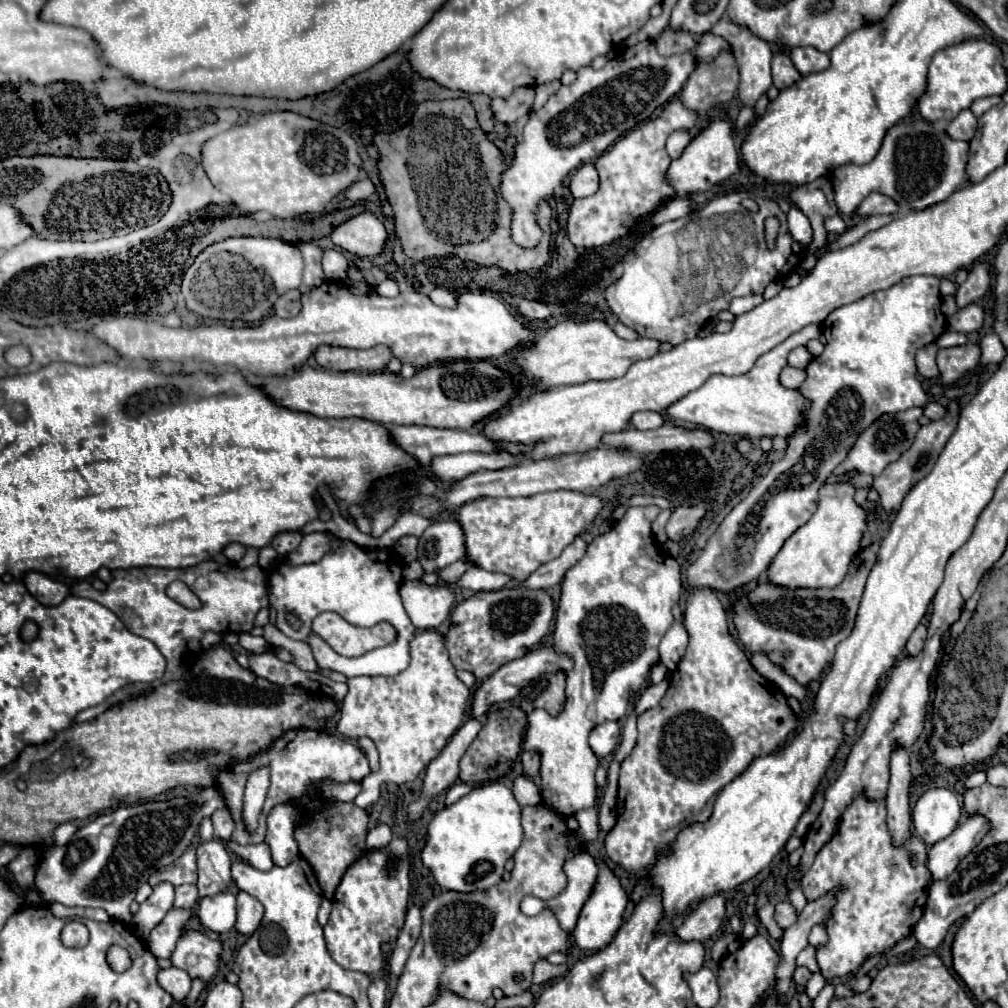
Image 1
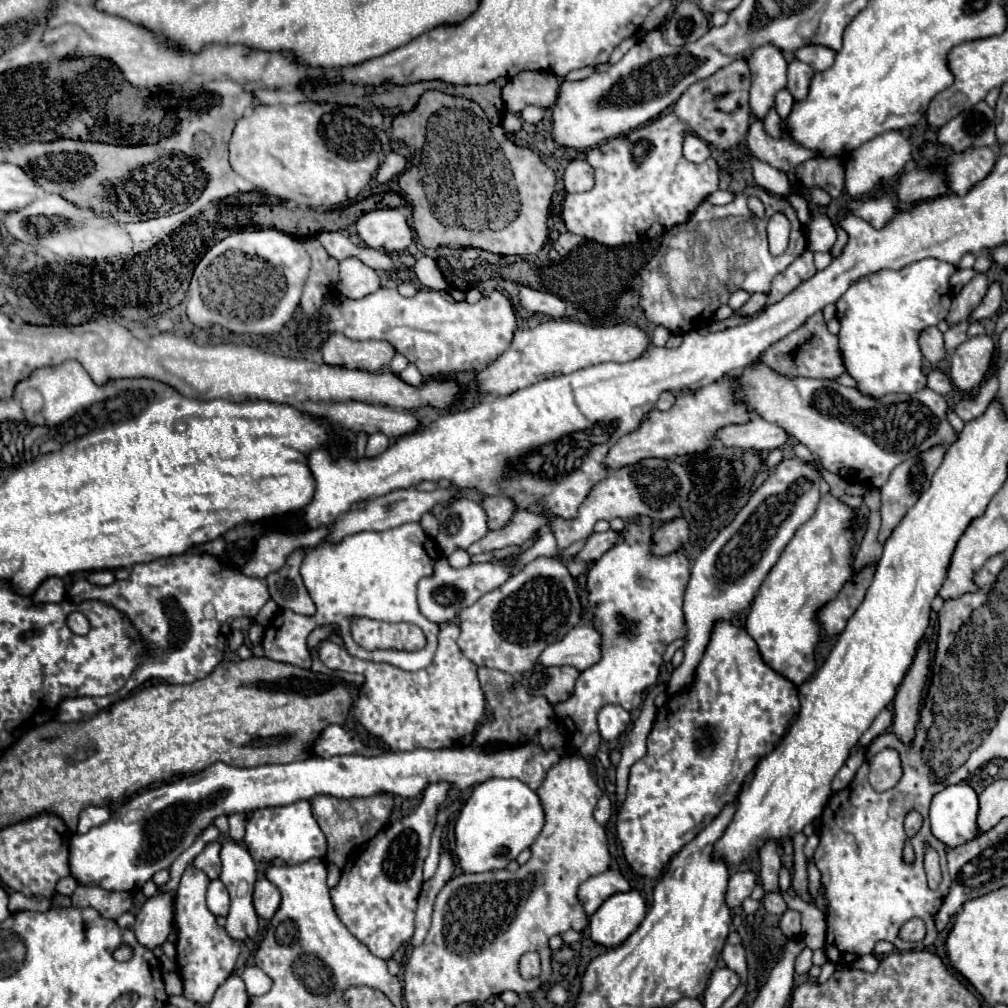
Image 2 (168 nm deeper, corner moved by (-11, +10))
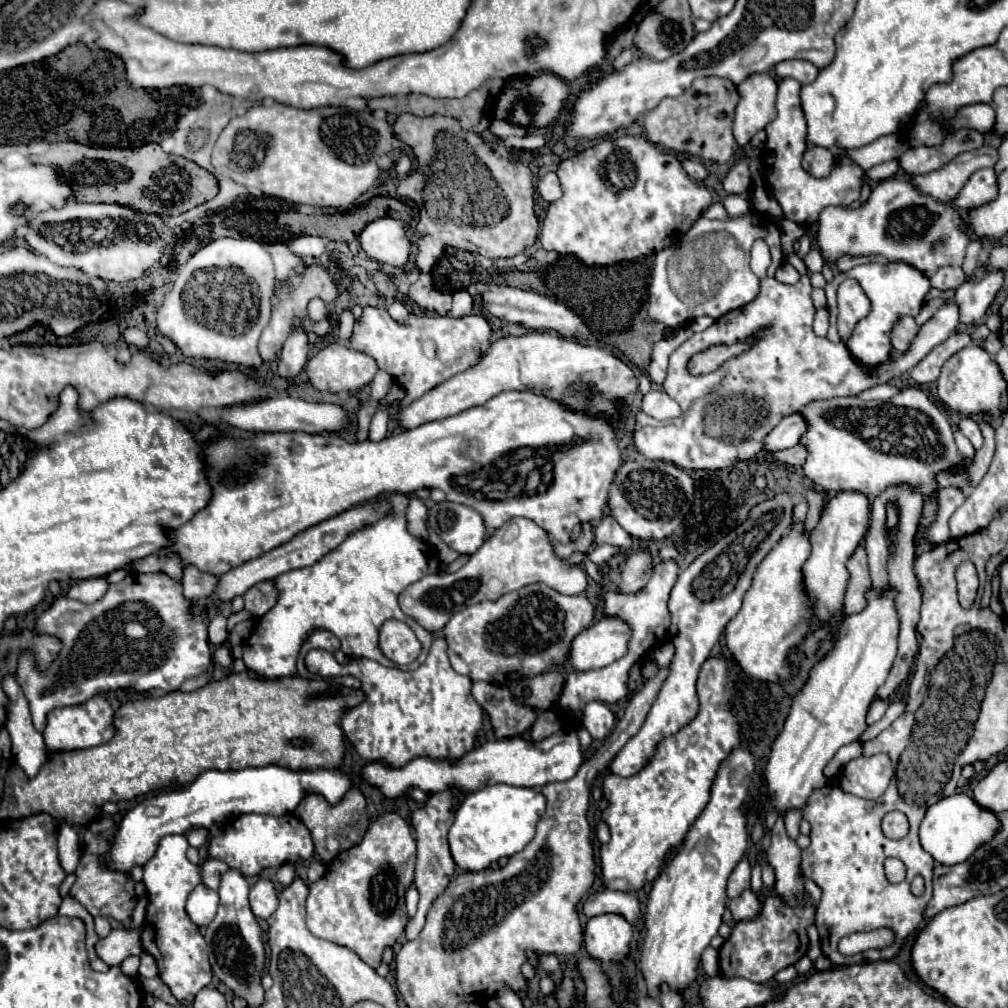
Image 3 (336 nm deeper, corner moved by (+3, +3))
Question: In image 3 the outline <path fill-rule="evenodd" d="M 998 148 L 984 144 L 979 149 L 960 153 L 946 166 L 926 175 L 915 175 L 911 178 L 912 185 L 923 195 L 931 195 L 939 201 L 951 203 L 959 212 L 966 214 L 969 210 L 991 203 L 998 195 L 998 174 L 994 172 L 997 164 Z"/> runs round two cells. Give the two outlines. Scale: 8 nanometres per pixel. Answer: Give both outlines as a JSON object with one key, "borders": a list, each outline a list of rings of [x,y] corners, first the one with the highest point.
{"borders":[[[[984,144],[979,149],[960,153],[937,171],[915,175],[910,180],[923,195],[953,204],[970,176],[979,169],[994,168],[997,159],[998,148]]],[[[993,168],[979,169],[970,176],[953,206],[966,214],[969,210],[991,203],[998,195],[998,174]]]]}

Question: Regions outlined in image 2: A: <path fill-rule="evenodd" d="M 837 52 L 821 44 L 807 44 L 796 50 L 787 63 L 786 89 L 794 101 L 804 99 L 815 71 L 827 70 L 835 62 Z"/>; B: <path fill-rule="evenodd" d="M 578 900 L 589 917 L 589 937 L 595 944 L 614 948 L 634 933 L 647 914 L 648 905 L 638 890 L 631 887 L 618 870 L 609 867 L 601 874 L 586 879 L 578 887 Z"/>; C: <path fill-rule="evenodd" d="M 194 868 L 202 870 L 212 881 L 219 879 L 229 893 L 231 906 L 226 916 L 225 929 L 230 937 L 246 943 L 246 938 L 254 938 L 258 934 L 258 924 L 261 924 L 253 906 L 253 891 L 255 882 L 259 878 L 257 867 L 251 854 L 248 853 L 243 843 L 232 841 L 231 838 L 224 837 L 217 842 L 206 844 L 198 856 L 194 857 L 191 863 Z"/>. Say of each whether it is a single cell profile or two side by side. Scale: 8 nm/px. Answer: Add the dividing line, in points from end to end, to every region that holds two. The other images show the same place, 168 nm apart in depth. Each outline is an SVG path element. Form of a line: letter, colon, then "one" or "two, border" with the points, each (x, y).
A: two, border (793, 56), (804, 61), (814, 71)
B: two, border (632, 888), (612, 893), (589, 917)
C: two, border (221, 840), (218, 854), (220, 860), (219, 878)

